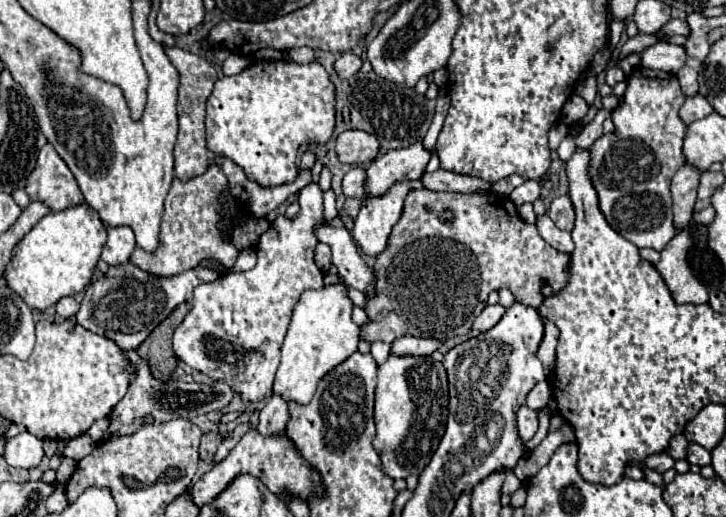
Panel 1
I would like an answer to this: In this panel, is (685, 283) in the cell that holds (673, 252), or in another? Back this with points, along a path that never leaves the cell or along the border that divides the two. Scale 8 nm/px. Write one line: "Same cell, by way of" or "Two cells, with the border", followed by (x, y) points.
Same cell, by way of (676, 268)

